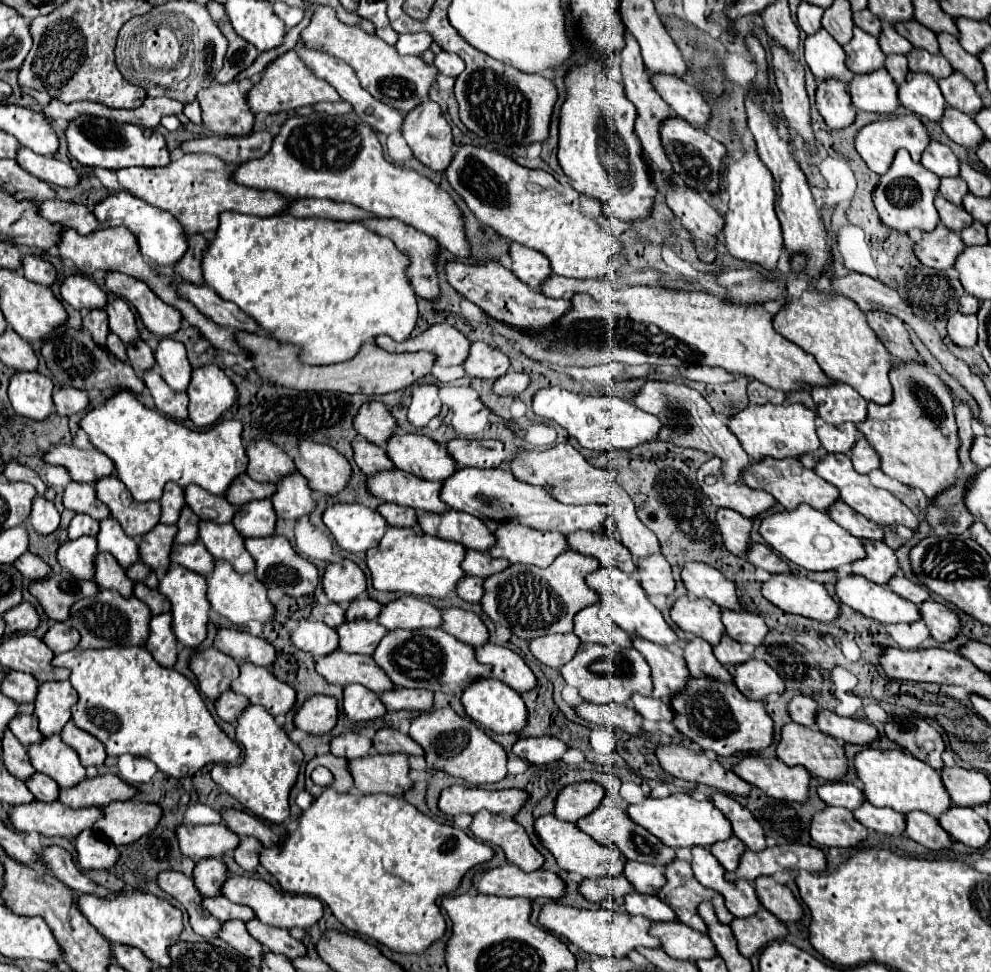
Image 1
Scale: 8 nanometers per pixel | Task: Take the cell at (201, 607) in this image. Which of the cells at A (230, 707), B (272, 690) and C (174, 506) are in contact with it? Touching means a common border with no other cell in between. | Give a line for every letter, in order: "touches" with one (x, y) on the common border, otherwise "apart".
A: apart
B: apart
C: apart

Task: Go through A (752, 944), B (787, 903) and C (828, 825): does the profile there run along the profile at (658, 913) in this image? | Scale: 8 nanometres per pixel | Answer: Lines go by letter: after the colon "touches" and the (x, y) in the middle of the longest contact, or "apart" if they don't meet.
A: apart
B: apart
C: apart

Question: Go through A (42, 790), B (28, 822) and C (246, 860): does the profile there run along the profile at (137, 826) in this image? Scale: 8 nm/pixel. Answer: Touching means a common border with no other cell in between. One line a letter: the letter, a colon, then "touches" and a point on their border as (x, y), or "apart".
A: apart
B: touches (98, 820)
C: apart

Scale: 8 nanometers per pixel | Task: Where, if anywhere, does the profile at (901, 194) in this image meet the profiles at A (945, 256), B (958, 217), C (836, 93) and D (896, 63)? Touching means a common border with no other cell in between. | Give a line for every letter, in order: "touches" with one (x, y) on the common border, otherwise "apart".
A: touches (932, 229)
B: touches (936, 208)
C: apart
D: apart

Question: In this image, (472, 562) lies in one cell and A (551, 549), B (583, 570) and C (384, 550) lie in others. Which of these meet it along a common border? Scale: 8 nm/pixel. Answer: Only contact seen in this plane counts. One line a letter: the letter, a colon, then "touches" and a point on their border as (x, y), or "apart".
A: touches (499, 558)
B: touches (497, 572)
C: touches (462, 563)

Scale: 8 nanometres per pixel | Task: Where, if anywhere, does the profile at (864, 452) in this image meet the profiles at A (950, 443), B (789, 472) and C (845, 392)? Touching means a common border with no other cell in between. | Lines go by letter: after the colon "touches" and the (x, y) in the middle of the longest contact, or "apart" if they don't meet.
A: touches (872, 448)
B: apart
C: apart

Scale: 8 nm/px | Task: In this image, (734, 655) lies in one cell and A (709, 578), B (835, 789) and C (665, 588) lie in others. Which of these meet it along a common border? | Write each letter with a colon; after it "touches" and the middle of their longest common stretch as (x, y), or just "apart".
A: apart
B: apart
C: apart

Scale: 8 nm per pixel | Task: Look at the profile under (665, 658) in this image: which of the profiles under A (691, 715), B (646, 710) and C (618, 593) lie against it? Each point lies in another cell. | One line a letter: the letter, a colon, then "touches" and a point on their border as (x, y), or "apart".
A: touches (680, 691)
B: touches (660, 699)
C: touches (651, 641)

